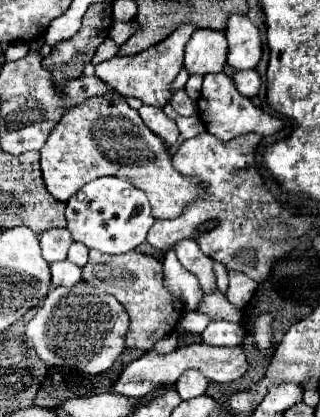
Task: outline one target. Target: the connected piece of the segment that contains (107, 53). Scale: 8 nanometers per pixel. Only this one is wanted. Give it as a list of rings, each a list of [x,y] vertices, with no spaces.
[[[106,38],[106,42],[102,42],[102,46],[98,46],[98,50],[96,50],[96,54],[92,58],[92,66],[98,66],[98,64],[110,60],[116,54],[118,54],[118,46],[110,38]]]

